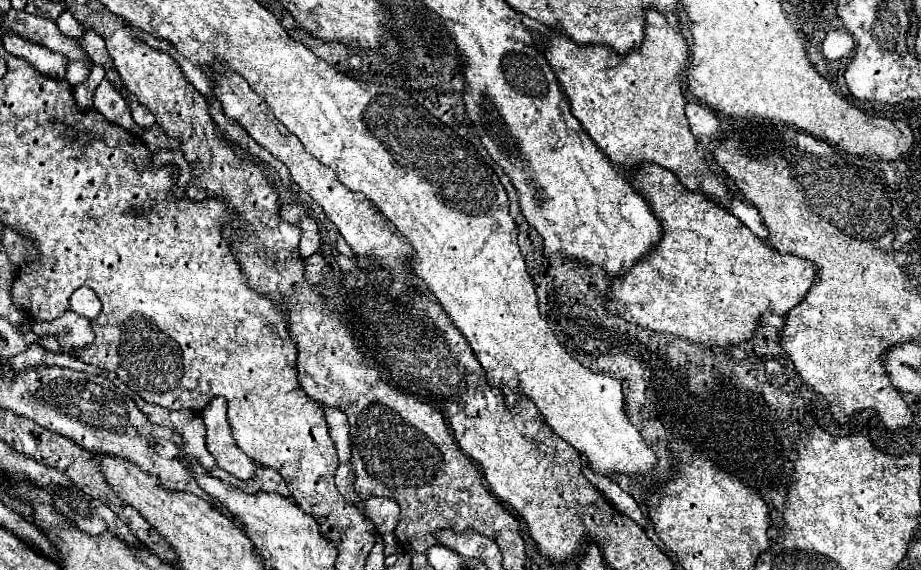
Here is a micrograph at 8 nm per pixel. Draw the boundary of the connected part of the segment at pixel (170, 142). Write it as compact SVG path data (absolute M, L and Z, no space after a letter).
M157 122L143 132L143 142L147 144L147 148L149 148L151 152L161 150L161 148L169 148L169 150L179 148L179 140L177 140L177 138L169 138Z

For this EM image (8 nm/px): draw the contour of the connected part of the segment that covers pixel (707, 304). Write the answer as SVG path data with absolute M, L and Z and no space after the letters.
M643 164L633 172L635 190L643 194L657 218L663 220L663 242L655 252L639 260L623 278L615 278L611 284L611 296L607 308L621 314L625 320L643 324L649 330L661 330L675 334L697 346L729 348L739 346L755 338L759 318L765 314L785 316L793 306L803 302L805 294L815 282L817 268L799 256L775 252L761 238L757 238L739 218L729 214L699 192L687 190L673 172L657 166Z

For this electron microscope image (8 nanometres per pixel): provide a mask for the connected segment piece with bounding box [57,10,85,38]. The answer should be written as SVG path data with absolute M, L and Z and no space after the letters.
M65 10L65 12L61 14L61 18L57 20L57 28L59 28L63 34L71 36L71 38L79 38L79 34L85 32L85 30L79 26L79 22L73 18L73 14L71 14L69 10Z

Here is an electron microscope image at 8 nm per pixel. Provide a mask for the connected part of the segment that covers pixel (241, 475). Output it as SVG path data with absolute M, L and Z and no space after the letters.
M223 396L213 398L203 408L203 422L207 426L207 450L215 458L217 466L239 480L251 480L257 464L235 444L231 424L227 420L227 400Z

